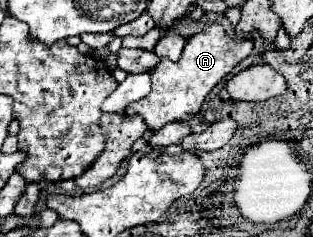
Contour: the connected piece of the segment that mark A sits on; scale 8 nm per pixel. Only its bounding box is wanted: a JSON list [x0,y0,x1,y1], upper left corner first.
[126,24,254,132]

